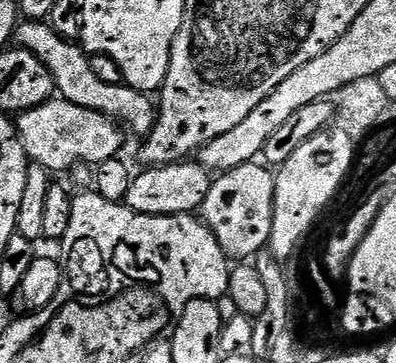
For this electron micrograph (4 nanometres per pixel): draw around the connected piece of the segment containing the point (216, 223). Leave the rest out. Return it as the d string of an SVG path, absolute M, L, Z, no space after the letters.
M260 161L248 162L216 175L210 181L199 217L219 240L225 257L230 260L253 260L268 247L271 220L275 216L277 179L274 171Z

